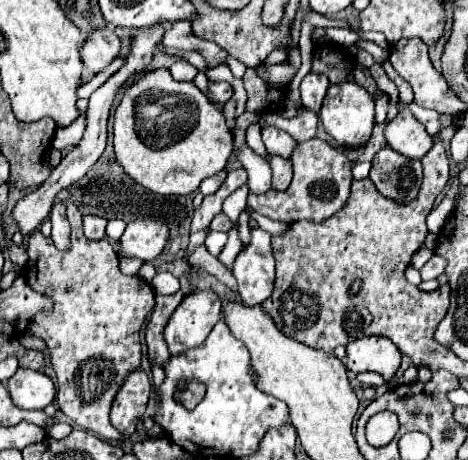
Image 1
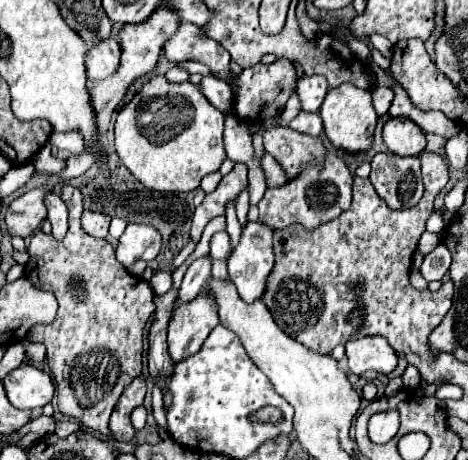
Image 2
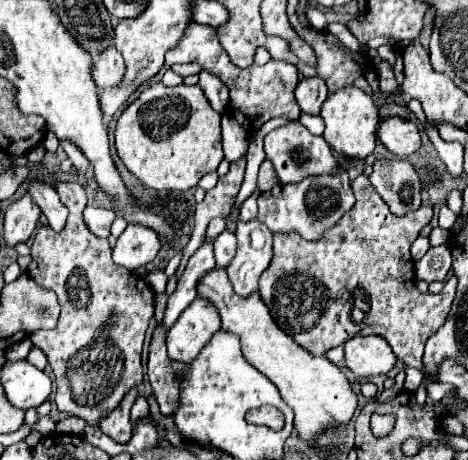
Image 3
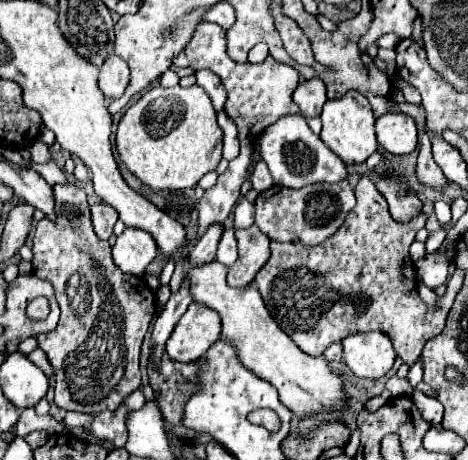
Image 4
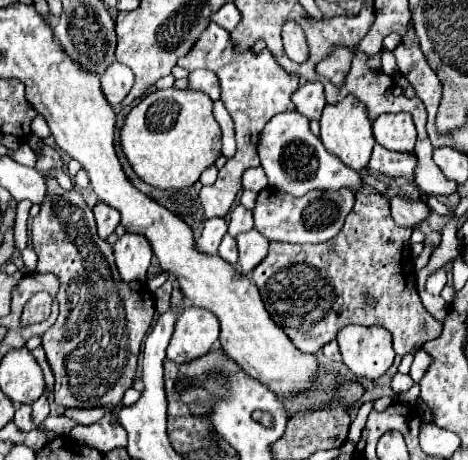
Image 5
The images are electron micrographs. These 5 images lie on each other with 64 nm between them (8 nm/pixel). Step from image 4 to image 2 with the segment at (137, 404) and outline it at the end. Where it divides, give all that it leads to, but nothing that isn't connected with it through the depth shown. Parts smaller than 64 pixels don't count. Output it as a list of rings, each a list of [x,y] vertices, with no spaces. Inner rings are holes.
[[[143,405],[135,408],[131,414],[131,422],[136,431],[144,428],[147,421],[147,411]]]

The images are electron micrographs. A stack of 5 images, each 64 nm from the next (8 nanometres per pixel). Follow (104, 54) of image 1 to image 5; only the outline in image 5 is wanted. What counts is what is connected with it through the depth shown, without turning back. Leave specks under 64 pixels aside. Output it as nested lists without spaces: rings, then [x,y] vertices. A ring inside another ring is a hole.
[[[112,62],[108,70],[100,76],[102,80],[102,92],[108,100],[108,104],[118,112],[122,108],[122,100],[132,90],[132,70],[120,62]]]

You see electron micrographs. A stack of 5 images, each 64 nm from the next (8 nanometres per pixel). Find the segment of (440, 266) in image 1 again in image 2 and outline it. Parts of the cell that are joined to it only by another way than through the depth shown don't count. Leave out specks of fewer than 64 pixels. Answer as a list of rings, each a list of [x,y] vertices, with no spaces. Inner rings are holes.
[[[442,243],[438,244],[430,254],[424,256],[424,262],[420,266],[420,274],[424,276],[426,282],[432,280],[442,280],[442,276],[448,272],[452,262],[452,257],[448,248],[444,248]]]

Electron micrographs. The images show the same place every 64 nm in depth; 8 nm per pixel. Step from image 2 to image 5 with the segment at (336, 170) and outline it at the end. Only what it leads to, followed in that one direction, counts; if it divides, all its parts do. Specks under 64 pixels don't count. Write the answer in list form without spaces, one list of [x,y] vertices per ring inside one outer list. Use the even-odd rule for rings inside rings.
[[[264,188],[256,200],[254,226],[268,240],[290,242],[290,244],[320,244],[334,238],[342,230],[344,218],[352,210],[352,206],[354,206],[354,194],[346,188],[338,192],[312,190],[302,198],[282,194],[274,188]]]

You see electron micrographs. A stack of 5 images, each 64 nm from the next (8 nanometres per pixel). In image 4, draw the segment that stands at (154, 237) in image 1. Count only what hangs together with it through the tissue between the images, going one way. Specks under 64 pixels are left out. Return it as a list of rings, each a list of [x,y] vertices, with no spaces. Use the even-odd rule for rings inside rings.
[[[126,228],[112,246],[112,258],[128,276],[144,276],[146,266],[158,254],[152,236],[140,228]]]

